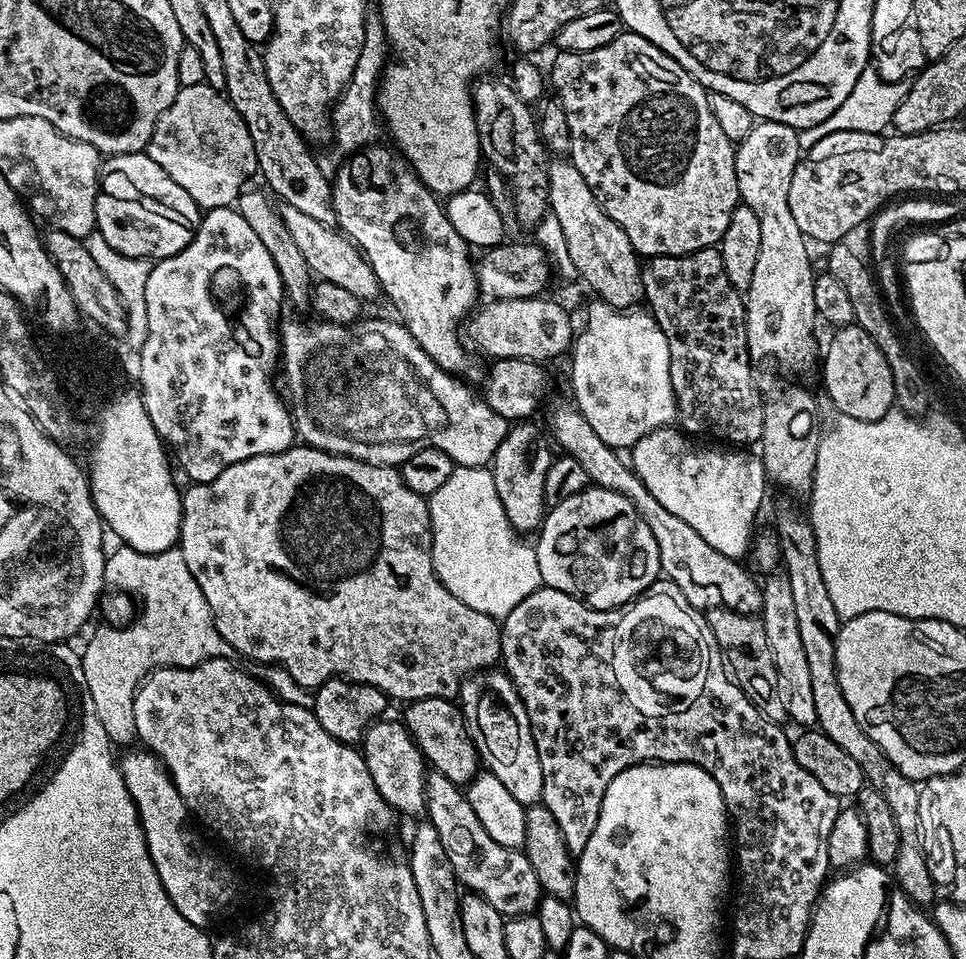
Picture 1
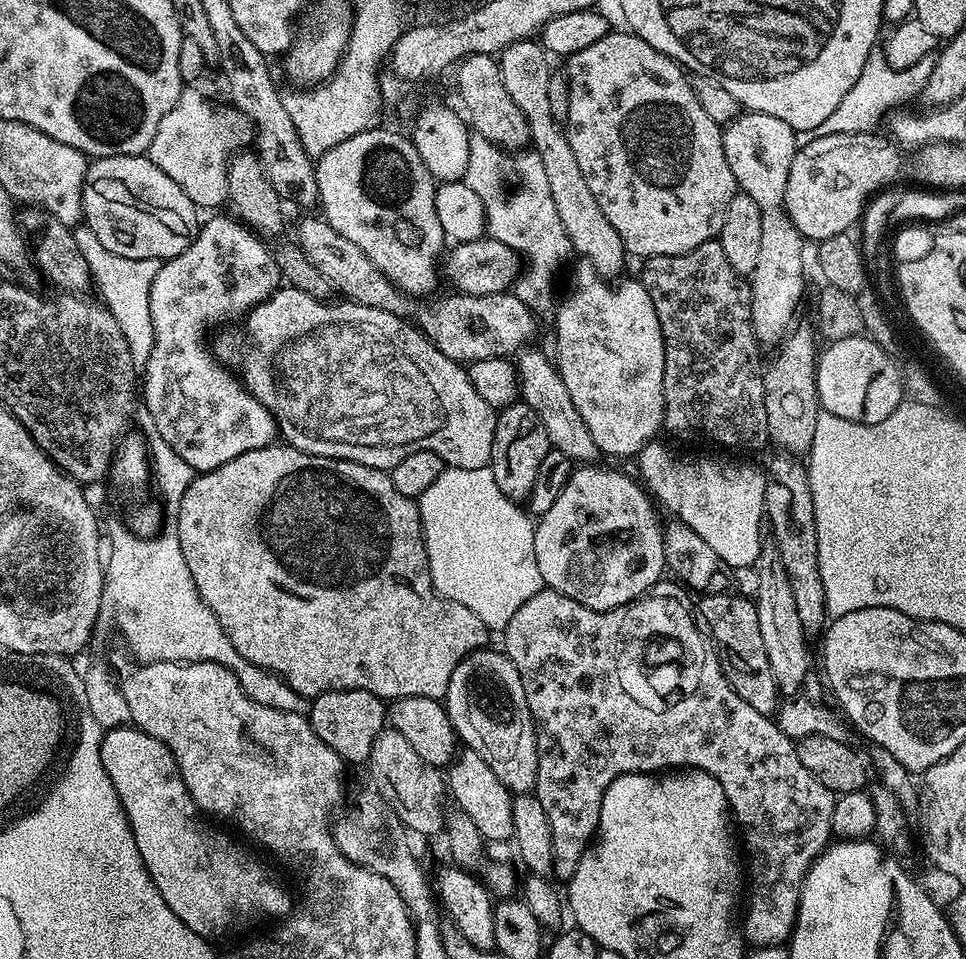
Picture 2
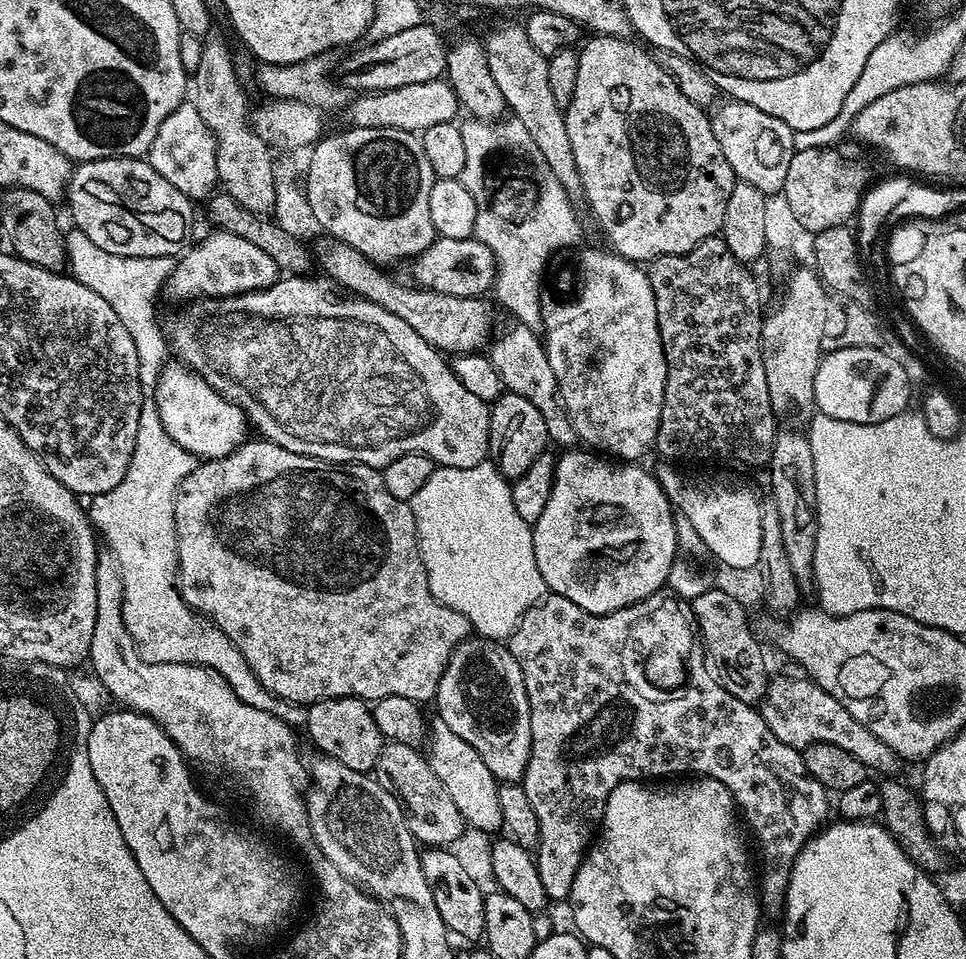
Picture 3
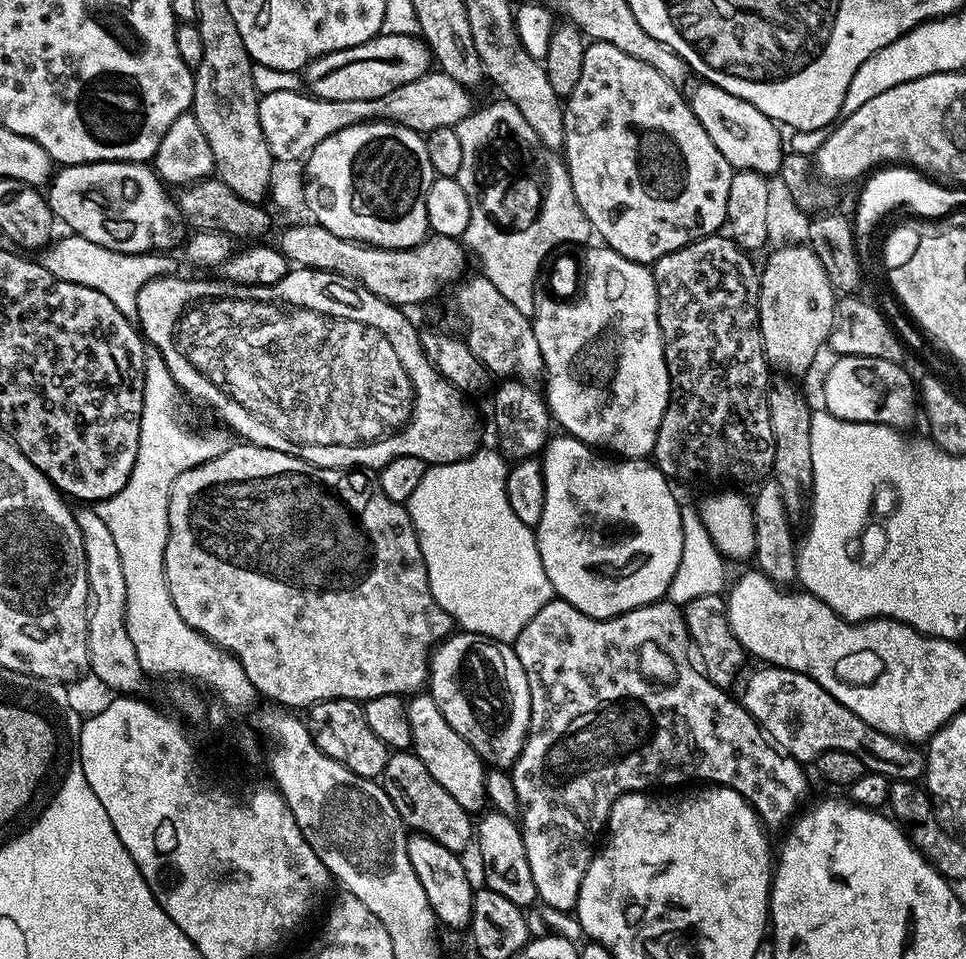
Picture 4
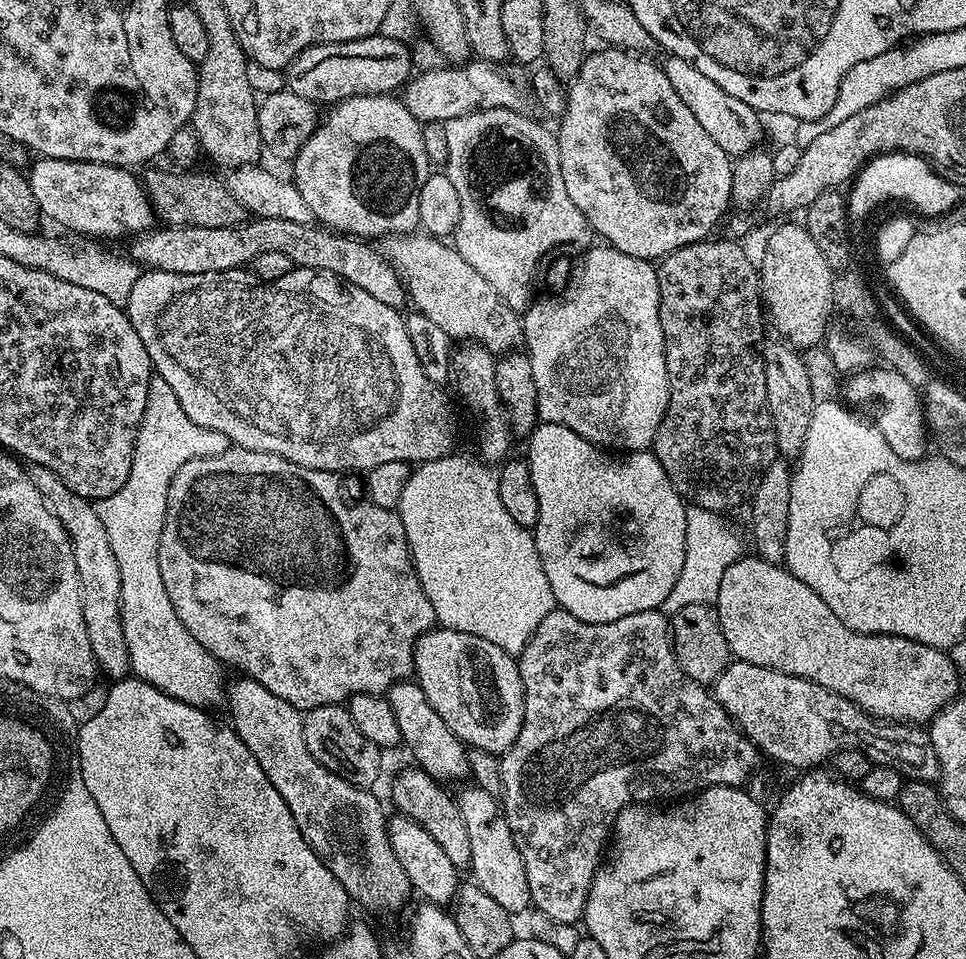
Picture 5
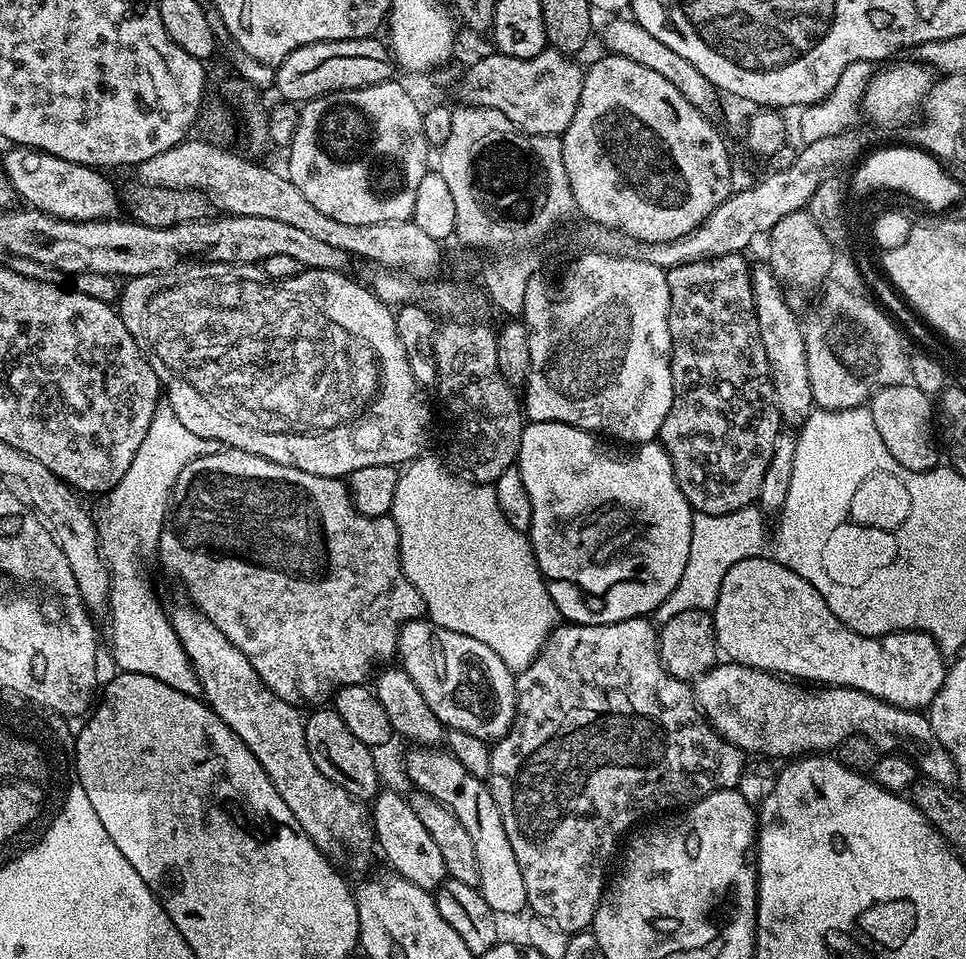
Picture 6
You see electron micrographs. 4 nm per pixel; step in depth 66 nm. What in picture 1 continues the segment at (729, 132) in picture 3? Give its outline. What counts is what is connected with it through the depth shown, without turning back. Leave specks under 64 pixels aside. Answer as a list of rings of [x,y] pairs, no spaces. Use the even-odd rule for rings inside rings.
[[[760,120],[735,145],[734,170],[738,174],[738,190],[741,201],[758,214],[758,226],[762,230],[762,246],[758,250],[758,263],[754,266],[754,278],[746,293],[746,342],[752,359],[752,367],[757,373],[765,372],[776,376],[779,372],[808,372],[812,363],[817,363],[816,336],[812,331],[818,325],[816,314],[816,276],[812,272],[812,260],[808,257],[809,241],[798,230],[794,214],[790,214],[790,178],[802,155],[800,133],[782,122]]]

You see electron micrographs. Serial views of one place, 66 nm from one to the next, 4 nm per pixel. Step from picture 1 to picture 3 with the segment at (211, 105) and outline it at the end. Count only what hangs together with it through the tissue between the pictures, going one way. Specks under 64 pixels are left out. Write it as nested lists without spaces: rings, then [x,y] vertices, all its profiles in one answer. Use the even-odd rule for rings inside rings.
[[[185,102],[179,104],[158,126],[158,134],[154,134],[154,142],[150,153],[150,163],[170,186],[182,190],[193,202],[207,201],[218,188],[218,158],[216,157],[216,139],[211,130],[202,122],[202,114],[198,114],[195,104]]]

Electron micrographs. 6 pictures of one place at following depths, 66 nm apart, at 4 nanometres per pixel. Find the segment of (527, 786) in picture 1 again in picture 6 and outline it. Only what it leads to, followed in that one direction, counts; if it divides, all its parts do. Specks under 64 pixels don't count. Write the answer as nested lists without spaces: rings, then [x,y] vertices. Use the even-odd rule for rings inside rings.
[[[427,618],[407,620],[400,628],[398,660],[445,729],[462,730],[466,734],[474,734],[474,738],[489,742],[502,739],[510,730],[516,717],[516,676],[506,662],[502,662],[490,646],[478,642],[478,638],[440,628]]]

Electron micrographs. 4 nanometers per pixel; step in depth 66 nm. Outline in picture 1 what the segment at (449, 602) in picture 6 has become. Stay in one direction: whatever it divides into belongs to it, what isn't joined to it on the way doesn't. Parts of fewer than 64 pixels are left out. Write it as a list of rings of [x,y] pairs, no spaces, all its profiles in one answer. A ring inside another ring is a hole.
[[[453,467],[450,478],[446,483],[434,490],[434,494],[427,497],[430,527],[432,530],[432,569],[436,576],[470,610],[482,610],[482,614],[490,614],[503,618],[522,602],[534,590],[542,587],[536,549],[521,533],[513,528],[510,518],[506,518],[506,510],[502,510],[502,502],[498,502],[498,490],[494,490],[494,478],[491,467],[461,468]]]

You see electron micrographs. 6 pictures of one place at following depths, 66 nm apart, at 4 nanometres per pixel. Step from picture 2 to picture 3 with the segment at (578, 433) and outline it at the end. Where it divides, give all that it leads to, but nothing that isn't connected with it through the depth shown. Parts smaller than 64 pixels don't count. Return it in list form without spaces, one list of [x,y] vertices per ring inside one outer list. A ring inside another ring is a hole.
[[[513,323],[509,332],[504,332],[491,341],[486,355],[488,361],[498,370],[505,389],[514,394],[522,394],[538,409],[538,414],[546,422],[546,434],[553,445],[561,444],[564,450],[571,449],[572,443],[577,443],[578,437],[570,422],[568,412],[560,400],[558,378],[554,378],[554,370],[550,367],[548,352],[544,349],[544,341],[539,335],[531,333],[526,326]],[[500,336],[500,337],[499,337]],[[492,348],[492,349],[491,349]]]

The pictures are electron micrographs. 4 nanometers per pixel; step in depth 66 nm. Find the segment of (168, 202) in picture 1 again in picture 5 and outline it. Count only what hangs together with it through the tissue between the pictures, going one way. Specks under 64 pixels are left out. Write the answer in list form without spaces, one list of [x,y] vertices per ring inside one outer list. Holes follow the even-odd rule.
[[[40,158],[37,161],[32,172],[27,173],[30,190],[34,190],[41,213],[54,223],[72,232],[85,232],[88,238],[135,238],[157,223],[158,217],[152,211],[152,204],[135,171],[117,168],[115,164],[91,164],[85,160]]]

